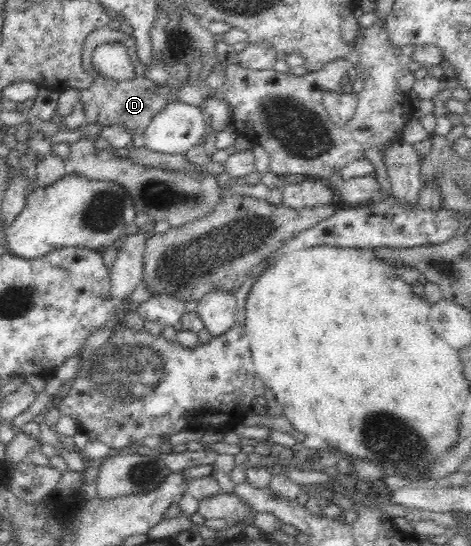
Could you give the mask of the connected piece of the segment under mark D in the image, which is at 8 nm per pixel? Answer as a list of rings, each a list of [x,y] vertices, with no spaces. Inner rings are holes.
[[[100,27],[95,31],[92,31],[90,35],[87,36],[83,46],[83,67],[84,70],[88,71],[93,78],[92,84],[85,89],[76,90],[76,89],[66,89],[59,93],[59,106],[58,110],[56,110],[56,114],[59,116],[66,117],[73,112],[73,109],[81,103],[84,105],[84,109],[86,109],[86,120],[88,123],[96,123],[102,126],[108,125],[122,125],[127,126],[132,129],[134,136],[136,134],[142,135],[146,126],[150,124],[152,118],[161,112],[167,104],[172,100],[172,91],[176,92],[176,89],[171,90],[168,87],[160,86],[154,84],[154,82],[150,81],[148,78],[144,77],[147,71],[147,65],[140,63],[140,59],[138,59],[138,55],[136,55],[136,41],[133,35],[128,36],[128,34],[124,33],[121,29],[116,30],[108,27]],[[107,42],[120,42],[126,46],[126,51],[128,51],[128,57],[133,62],[134,76],[132,78],[126,78],[126,80],[114,80],[106,78],[102,76],[93,65],[92,57],[94,49],[100,44],[104,44]]]

